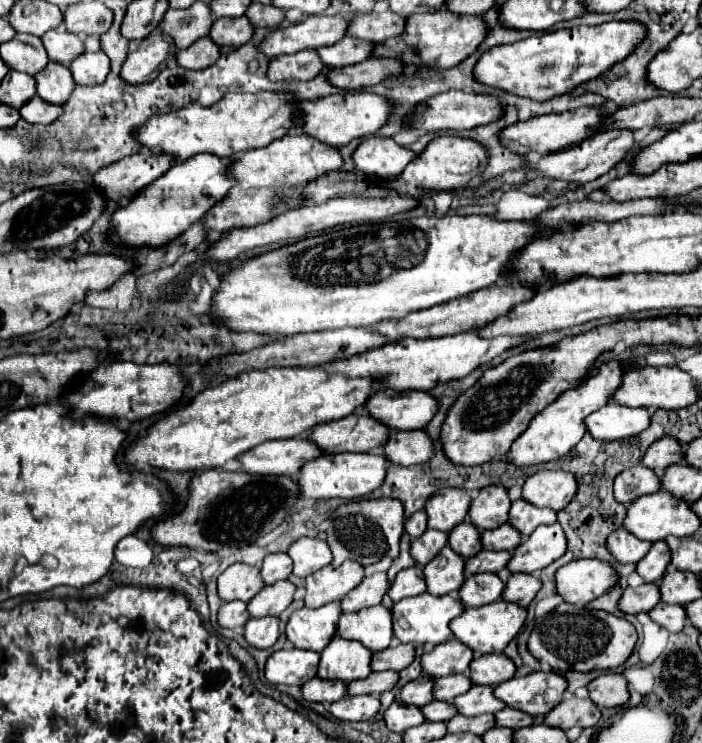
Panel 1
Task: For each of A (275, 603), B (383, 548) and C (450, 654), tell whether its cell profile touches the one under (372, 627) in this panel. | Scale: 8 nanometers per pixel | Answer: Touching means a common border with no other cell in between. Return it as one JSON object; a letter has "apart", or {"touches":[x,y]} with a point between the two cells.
{"A":"apart","B":"apart","C":"apart"}

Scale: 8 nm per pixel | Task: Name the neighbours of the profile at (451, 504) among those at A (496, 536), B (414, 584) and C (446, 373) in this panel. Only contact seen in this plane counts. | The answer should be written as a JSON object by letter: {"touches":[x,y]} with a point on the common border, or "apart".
{"A":"apart","B":"apart","C":"apart"}

